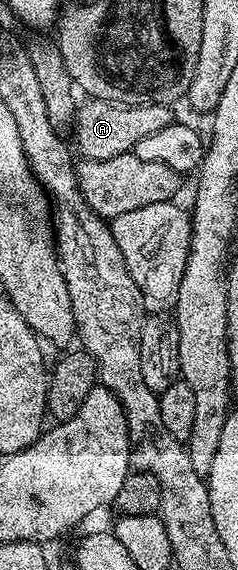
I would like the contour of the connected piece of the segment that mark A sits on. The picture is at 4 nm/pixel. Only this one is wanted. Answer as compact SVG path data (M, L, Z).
M88 98L75 111L75 147L78 152L80 147L79 155L86 160L118 158L118 154L133 151L146 134L154 134L173 122L172 109L166 104L116 104L113 100Z

